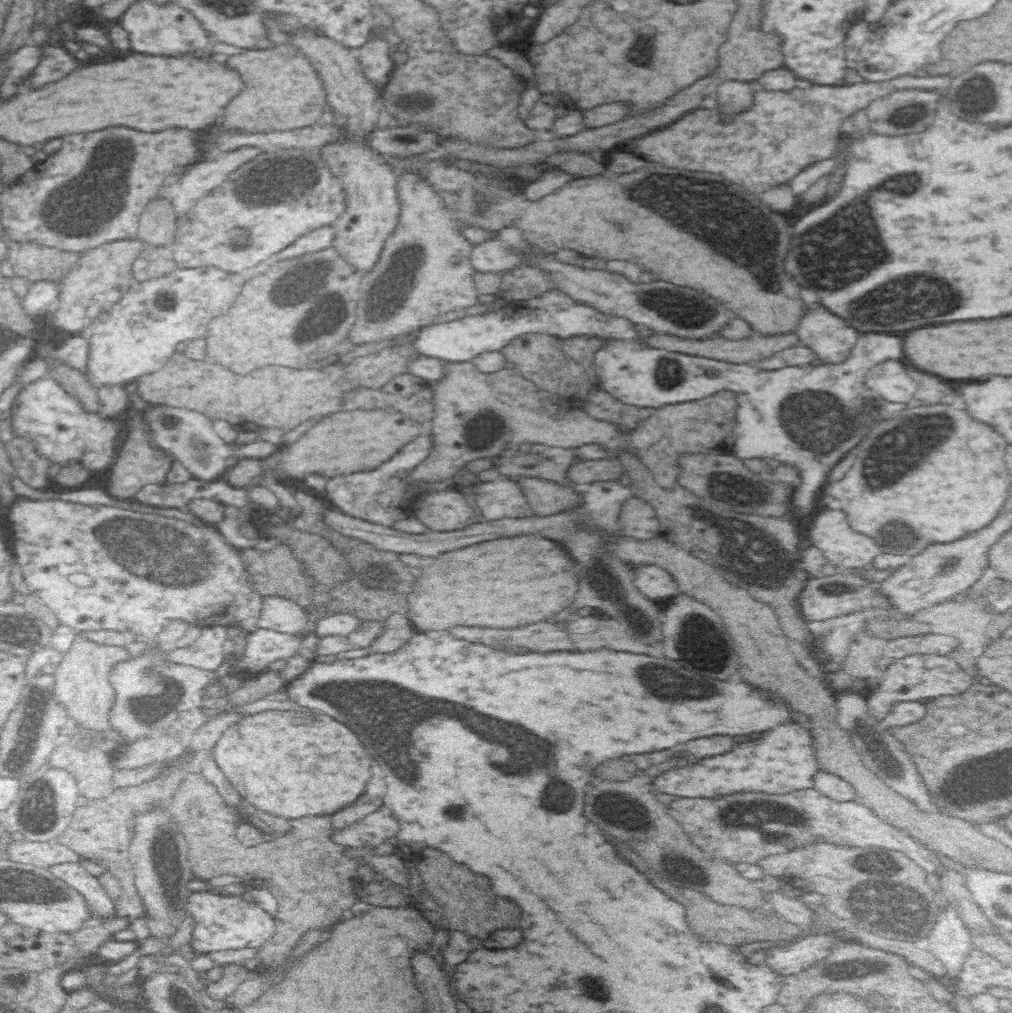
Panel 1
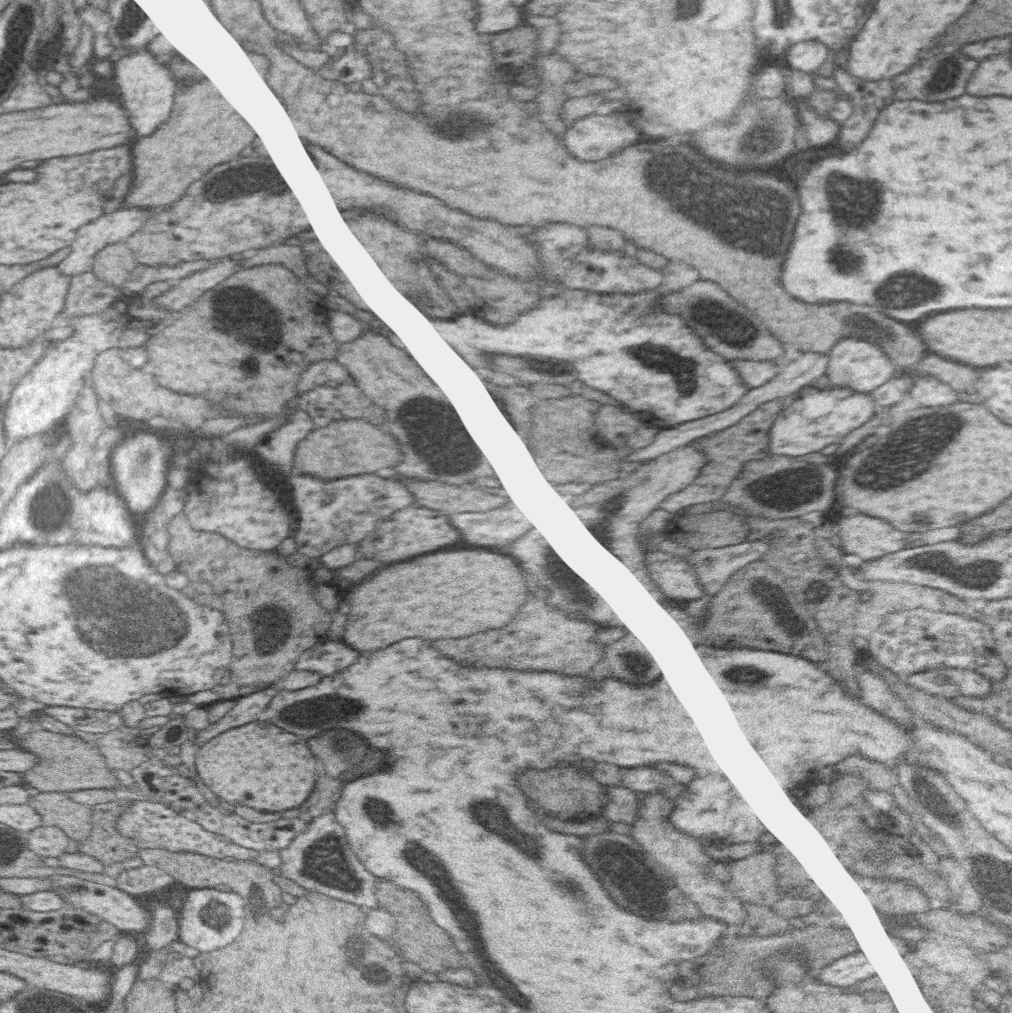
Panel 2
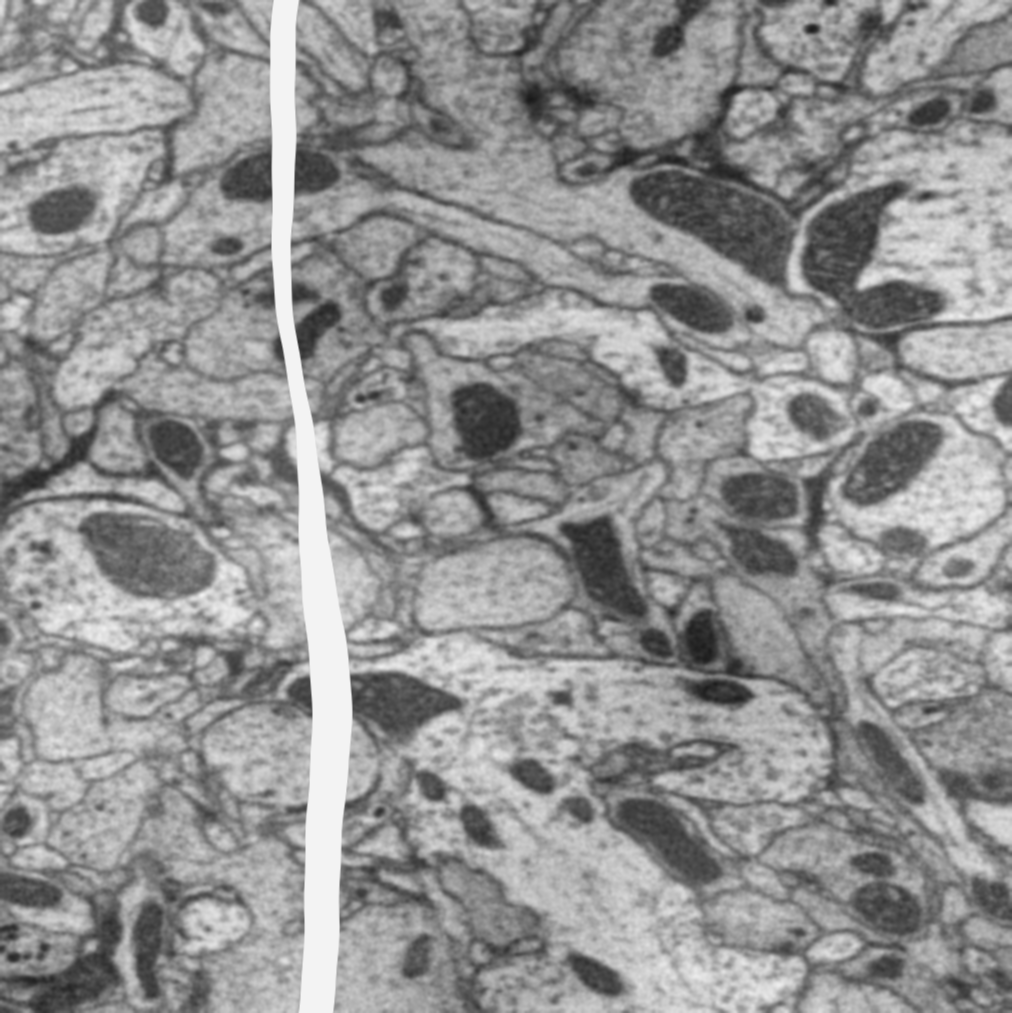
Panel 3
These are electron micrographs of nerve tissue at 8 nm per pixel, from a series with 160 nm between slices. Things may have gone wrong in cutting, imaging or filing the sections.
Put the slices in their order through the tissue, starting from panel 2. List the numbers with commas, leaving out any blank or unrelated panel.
2, 3, 1

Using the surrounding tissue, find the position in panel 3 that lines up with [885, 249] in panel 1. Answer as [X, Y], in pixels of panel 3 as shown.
[893, 249]

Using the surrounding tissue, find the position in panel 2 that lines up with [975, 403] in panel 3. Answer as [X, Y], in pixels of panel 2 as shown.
[1011, 386]

